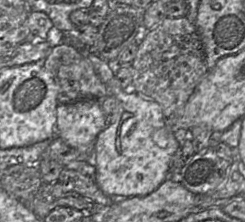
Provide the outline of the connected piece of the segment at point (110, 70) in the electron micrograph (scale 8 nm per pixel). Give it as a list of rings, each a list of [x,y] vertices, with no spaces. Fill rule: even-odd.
[[[53,28],[49,32],[51,47],[66,44],[74,48],[92,65],[95,73],[106,86],[107,96],[118,100],[115,121],[101,131],[94,143],[92,162],[96,169],[96,180],[101,191],[112,199],[146,196],[156,190],[167,177],[172,160],[180,148],[174,132],[166,126],[161,106],[150,98],[138,93],[127,93],[115,77],[120,64],[116,60],[105,61],[91,52],[91,48],[69,32]]]

